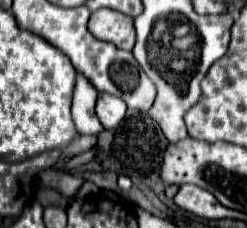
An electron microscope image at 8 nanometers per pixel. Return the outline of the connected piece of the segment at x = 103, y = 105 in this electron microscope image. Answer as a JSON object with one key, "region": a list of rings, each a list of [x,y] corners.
{"region":[[[99,93],[95,111],[97,111],[97,117],[103,123],[103,127],[105,129],[113,129],[113,127],[117,127],[125,119],[127,105],[119,97],[115,97],[115,95]]]}

